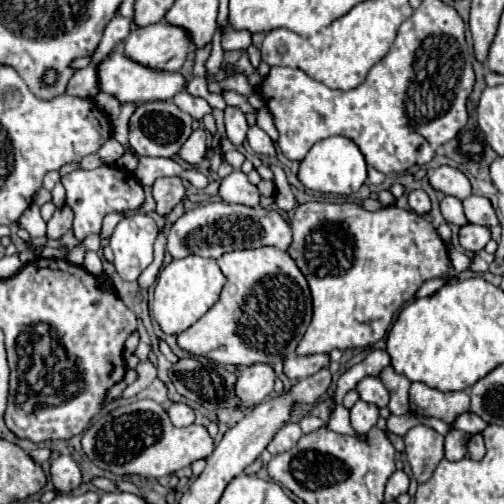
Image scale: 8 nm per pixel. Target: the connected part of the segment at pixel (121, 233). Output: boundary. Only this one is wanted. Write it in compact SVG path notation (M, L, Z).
M144 213L126 215L110 237L114 251L114 267L126 281L136 281L152 263L152 245L158 235L158 225Z

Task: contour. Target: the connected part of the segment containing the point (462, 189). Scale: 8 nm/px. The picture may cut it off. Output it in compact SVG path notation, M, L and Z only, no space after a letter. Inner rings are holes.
M442 165L442 167L434 169L434 171L430 171L428 177L430 177L430 185L436 191L442 191L444 195L452 195L452 197L456 197L460 201L464 201L466 197L472 195L470 181L460 169Z

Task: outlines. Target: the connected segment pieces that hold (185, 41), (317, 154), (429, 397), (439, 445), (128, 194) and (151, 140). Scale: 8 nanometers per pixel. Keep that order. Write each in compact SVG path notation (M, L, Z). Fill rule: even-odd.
M166 21L132 29L124 43L126 57L160 71L178 71L194 51L190 33Z
M328 137L318 141L308 155L300 163L298 179L304 187L320 193L334 193L334 195L350 195L356 193L362 183L366 181L366 161L360 153L358 145L348 137Z
M412 383L410 387L410 407L416 415L436 417L444 423L452 425L458 415L468 411L468 393L466 391L450 391L442 393L426 387L424 383Z
M418 425L418 427L412 427L404 435L404 443L406 443L404 453L412 467L414 479L418 483L428 481L432 477L436 465L442 461L444 437L430 427Z
M104 165L92 171L72 171L62 177L62 185L66 189L66 205L74 209L72 229L76 239L84 239L90 233L100 233L102 219L108 213L134 213L144 203L144 189L138 183L138 179L132 173L118 169L116 165Z
M172 101L140 103L130 117L130 145L138 155L148 157L172 157L184 145L192 133L192 117L180 111Z

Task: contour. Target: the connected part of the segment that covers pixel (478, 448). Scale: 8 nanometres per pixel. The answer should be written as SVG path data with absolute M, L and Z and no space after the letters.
M474 433L468 439L468 457L480 461L484 457L484 453L486 453L486 449L484 449L484 437L482 437L482 433Z

